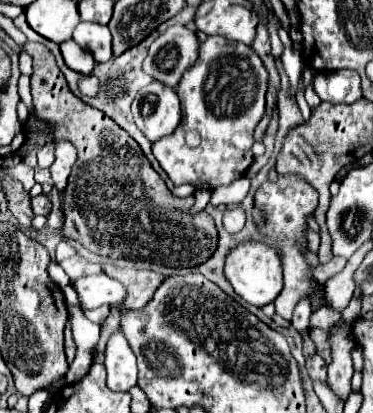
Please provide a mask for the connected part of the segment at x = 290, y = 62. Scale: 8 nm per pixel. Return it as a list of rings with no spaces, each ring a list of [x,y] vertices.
[[[282,26],[279,28],[278,35],[285,46],[281,60],[290,80],[289,95],[295,97],[303,58],[301,54],[294,54],[291,39]]]

